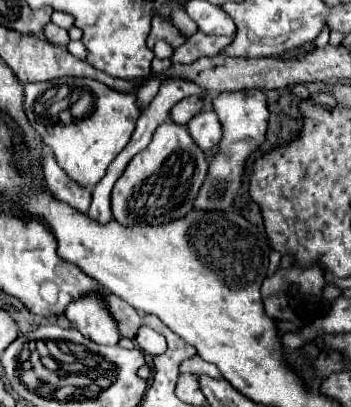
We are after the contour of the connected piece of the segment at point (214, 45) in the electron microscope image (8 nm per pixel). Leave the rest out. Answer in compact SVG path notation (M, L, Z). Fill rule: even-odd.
M197 31L197 35L189 37L181 47L175 49L171 61L173 63L193 63L199 57L213 57L213 55L219 55L229 43L231 43L229 37L211 37L211 35Z

